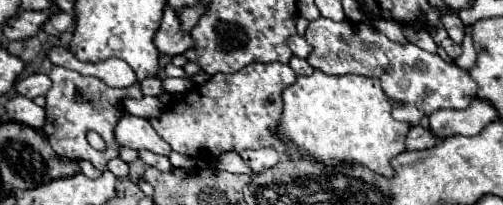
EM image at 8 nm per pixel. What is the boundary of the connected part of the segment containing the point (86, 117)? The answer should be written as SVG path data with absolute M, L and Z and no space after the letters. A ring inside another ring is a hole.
M55 67L49 73L53 87L49 89L49 93L45 95L47 105L45 105L45 127L43 133L47 135L47 139L51 141L51 147L55 149L55 153L59 153L61 157L69 157L69 159L89 159L97 169L105 169L107 161L117 157L119 145L115 143L113 137L113 129L117 125L117 121L125 115L125 109L121 107L121 99L123 97L143 97L141 95L141 85L135 83L131 87L119 89L119 87L109 87L107 83L103 83L97 77L83 77L75 71L67 71L65 67ZM93 129L97 131L103 139L105 139L105 151L95 151L87 139L85 133Z

